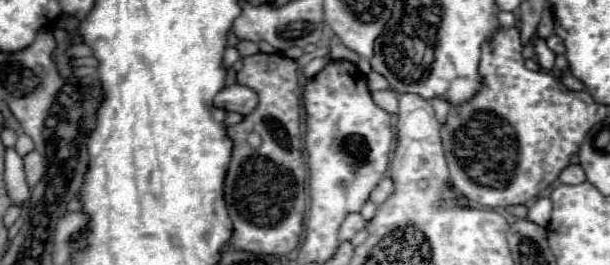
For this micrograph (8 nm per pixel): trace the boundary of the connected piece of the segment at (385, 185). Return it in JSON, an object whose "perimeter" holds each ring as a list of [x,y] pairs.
{"perimeter":[[[383,178],[383,180],[377,184],[377,188],[371,192],[371,200],[373,200],[375,204],[381,204],[381,202],[385,202],[393,192],[395,192],[393,180],[391,180],[391,178]]]}

